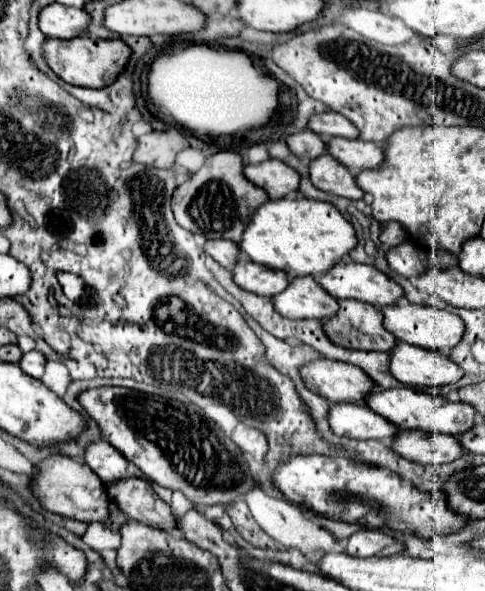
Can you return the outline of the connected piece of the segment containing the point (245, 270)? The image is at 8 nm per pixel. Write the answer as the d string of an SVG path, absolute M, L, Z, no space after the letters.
M242 256L236 264L234 272L234 282L242 288L248 290L252 294L258 296L276 296L280 294L284 288L288 288L290 280L284 272L280 270L272 270L272 268L264 268L252 260L248 260L246 256Z

